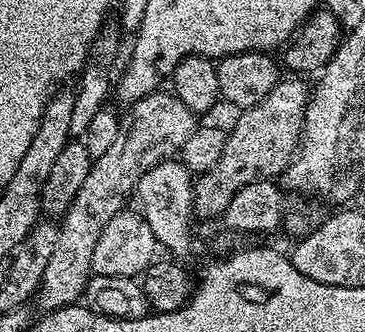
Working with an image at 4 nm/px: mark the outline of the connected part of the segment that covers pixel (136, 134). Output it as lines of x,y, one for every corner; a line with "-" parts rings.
160,93
147,94
127,107
128,115
125,113
121,117
120,131
114,144
93,161
82,188
78,188
78,196
74,196
74,204
70,204
63,218
59,219
58,241
50,261
46,263
46,272
42,272
42,284
34,299
35,305
41,306
41,311
56,310
83,299
86,284
93,275
94,247
98,245
98,236
102,236
102,228
106,228
106,224
110,224
110,220
129,205
142,175
159,162
179,155
182,144
186,144
195,132
197,115
186,108
175,93

